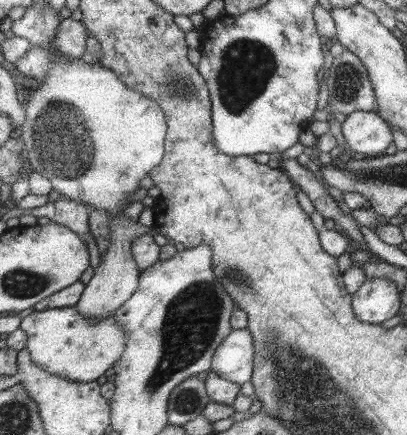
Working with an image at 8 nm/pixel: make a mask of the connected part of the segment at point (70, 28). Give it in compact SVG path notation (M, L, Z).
M72 18L63 20L63 23L60 24L59 34L56 35L54 49L57 49L62 57L82 59L86 52L88 35L82 21L76 22Z

